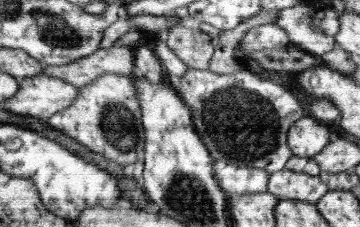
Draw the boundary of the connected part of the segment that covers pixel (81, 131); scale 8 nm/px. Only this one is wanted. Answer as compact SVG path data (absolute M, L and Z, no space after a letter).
M104 74L91 84L79 88L74 102L48 119L51 127L81 141L95 153L113 159L119 165L133 165L144 154L145 135L142 107L137 99L134 77Z

